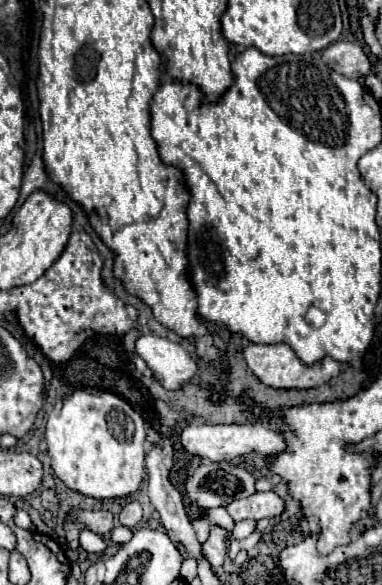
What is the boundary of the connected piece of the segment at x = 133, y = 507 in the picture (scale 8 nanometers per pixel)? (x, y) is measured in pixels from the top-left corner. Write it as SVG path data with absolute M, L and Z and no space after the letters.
M129 501L119 513L119 521L121 521L121 525L133 529L141 521L141 505L137 501Z

